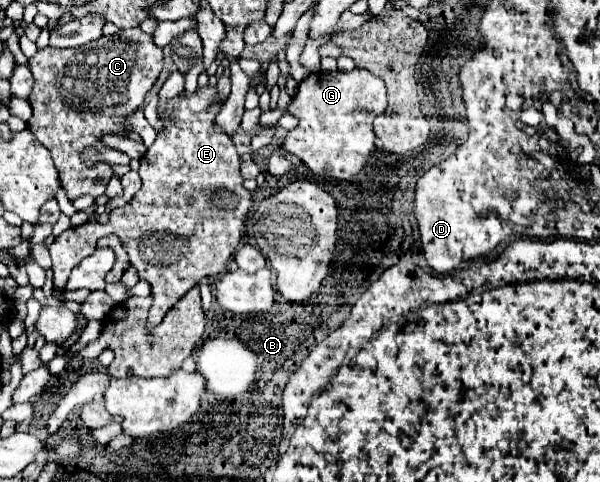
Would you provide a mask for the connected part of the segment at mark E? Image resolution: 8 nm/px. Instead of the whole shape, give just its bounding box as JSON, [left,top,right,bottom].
[49,86,251,332]

